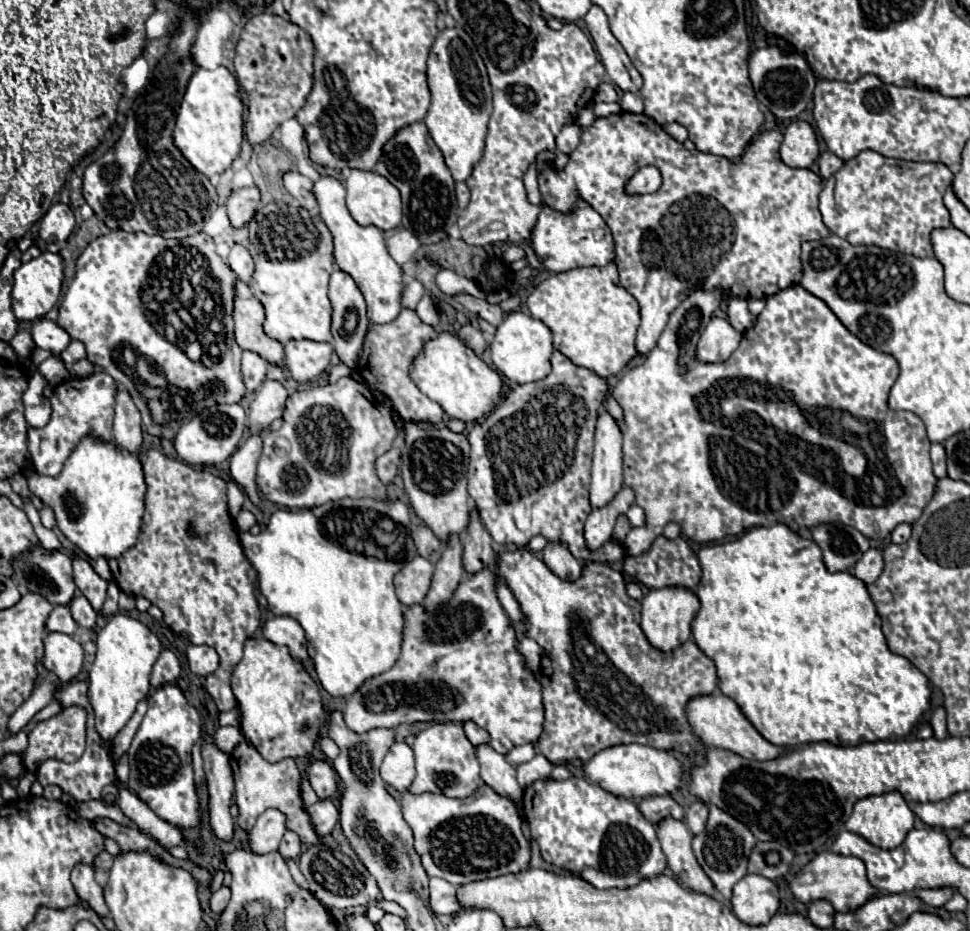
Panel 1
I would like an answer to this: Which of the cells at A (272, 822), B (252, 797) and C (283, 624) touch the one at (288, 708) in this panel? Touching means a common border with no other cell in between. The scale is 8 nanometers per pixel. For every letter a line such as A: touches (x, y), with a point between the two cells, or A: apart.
A: apart
B: touches (263, 757)
C: touches (281, 645)

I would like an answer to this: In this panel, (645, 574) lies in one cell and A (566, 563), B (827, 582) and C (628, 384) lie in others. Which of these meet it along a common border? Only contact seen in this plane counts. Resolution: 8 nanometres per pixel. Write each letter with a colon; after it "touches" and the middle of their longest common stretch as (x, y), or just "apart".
A: apart
B: touches (700, 571)
C: touches (648, 550)

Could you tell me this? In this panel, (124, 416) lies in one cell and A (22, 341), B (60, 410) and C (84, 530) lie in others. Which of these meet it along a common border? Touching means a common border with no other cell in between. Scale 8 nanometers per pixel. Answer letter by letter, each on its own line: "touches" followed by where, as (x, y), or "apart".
A: apart
B: touches (113, 415)
C: touches (125, 450)

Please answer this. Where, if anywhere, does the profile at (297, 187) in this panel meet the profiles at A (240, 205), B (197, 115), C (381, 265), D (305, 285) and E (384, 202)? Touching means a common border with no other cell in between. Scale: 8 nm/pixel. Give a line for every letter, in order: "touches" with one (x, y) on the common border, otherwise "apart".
A: apart
B: apart
C: touches (315, 197)
D: touches (306, 208)
E: apart

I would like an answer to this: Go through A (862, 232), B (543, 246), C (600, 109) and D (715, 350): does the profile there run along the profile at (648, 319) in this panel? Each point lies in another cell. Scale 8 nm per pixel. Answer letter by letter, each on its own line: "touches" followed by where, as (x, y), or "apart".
A: touches (820, 210)
B: touches (594, 209)
C: touches (608, 115)
D: apart

